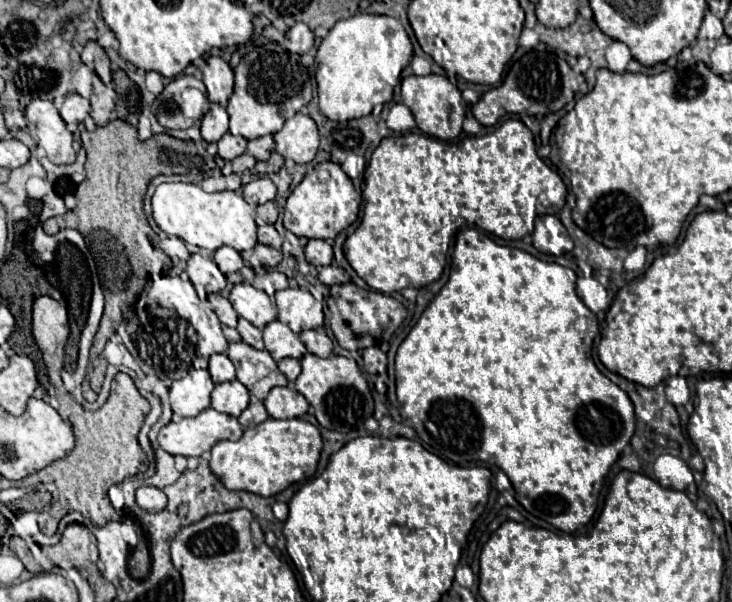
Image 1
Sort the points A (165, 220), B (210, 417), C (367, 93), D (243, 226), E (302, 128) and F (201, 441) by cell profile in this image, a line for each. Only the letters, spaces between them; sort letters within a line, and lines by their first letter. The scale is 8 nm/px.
A D
B F
C
E

